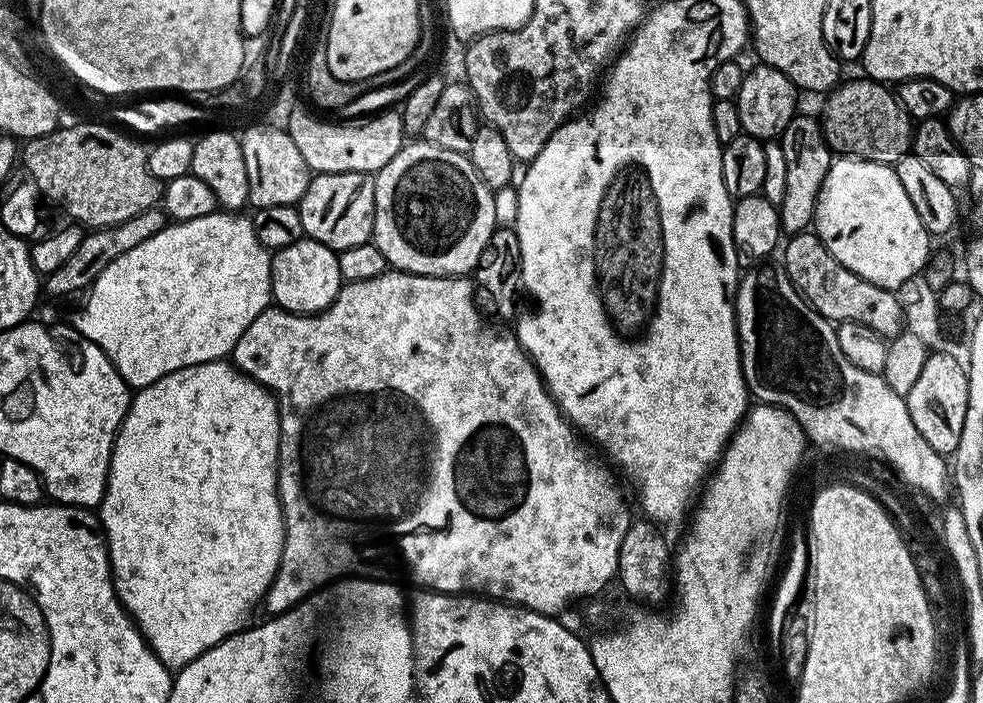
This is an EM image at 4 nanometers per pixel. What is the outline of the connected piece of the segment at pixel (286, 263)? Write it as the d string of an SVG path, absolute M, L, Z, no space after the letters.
M302 239L279 249L272 257L272 299L288 312L323 312L340 292L338 255L316 240Z

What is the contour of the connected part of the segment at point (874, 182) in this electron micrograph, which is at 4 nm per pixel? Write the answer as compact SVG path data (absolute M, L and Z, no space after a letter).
M859 158L833 159L818 194L814 231L826 250L830 250L832 257L842 262L846 270L858 274L866 282L874 282L874 286L893 290L899 288L906 279L925 271L934 248L926 226L922 226L922 218L918 218L918 210L914 210L914 202L910 202L902 182L898 182L895 167Z

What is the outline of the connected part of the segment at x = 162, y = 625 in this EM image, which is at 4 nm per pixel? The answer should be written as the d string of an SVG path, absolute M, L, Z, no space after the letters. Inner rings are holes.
M227 359L207 361L186 366L158 378L152 385L139 389L133 395L128 413L120 423L120 431L112 447L112 461L108 463L108 483L98 509L100 527L108 541L108 561L112 567L112 585L124 611L132 617L152 652L170 670L179 670L206 650L218 646L235 632L249 627L252 611L261 607L280 568L284 549L284 511L276 489L276 463L280 457L280 405L276 397L257 380L250 379Z

